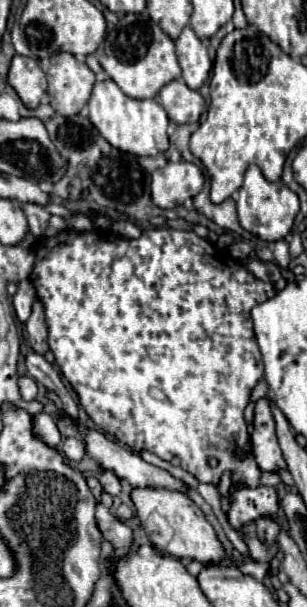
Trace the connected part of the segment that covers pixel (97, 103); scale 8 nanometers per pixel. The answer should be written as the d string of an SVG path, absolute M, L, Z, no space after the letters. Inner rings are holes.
M113 80L95 82L93 94L89 98L89 120L101 132L101 136L115 148L131 152L137 156L157 156L169 148L167 138L167 112L155 100L135 100L121 92Z

